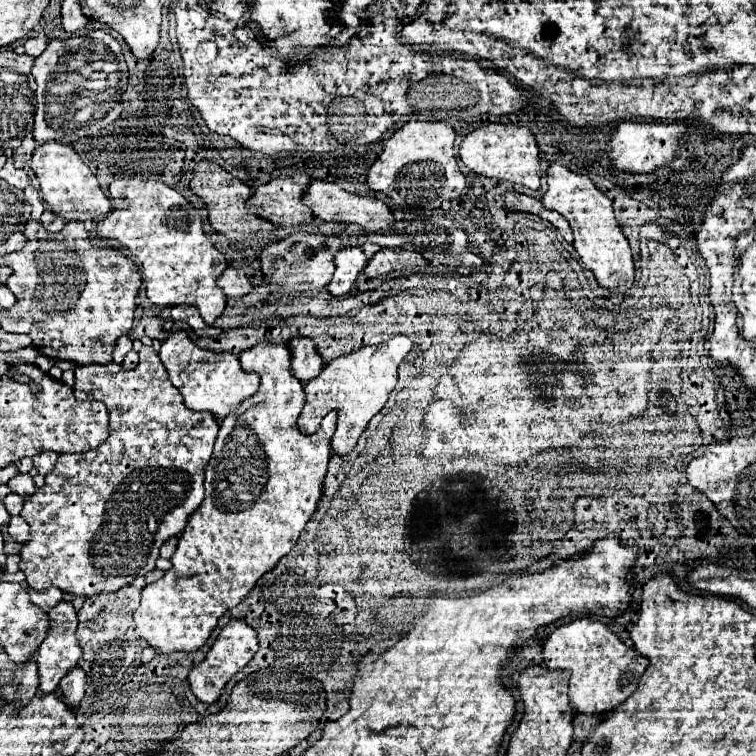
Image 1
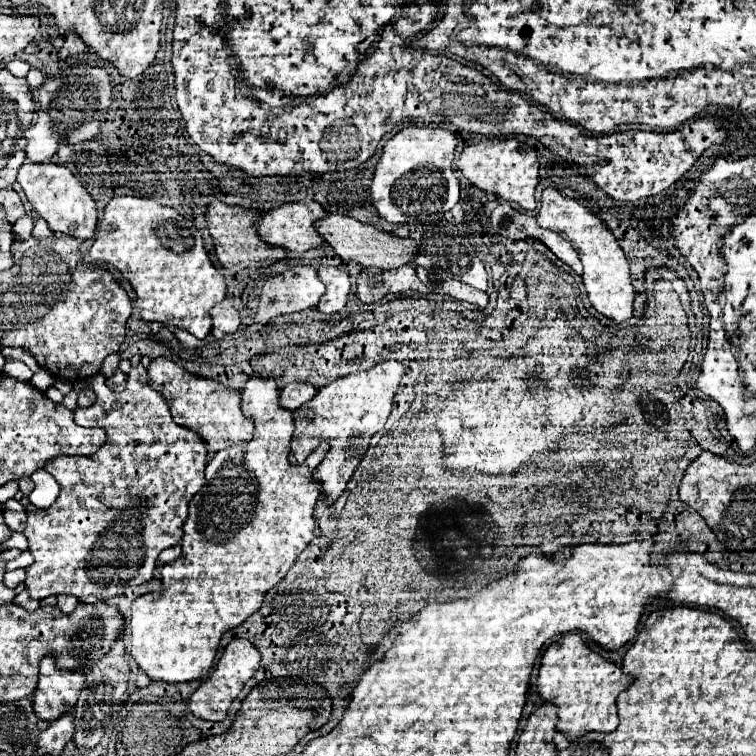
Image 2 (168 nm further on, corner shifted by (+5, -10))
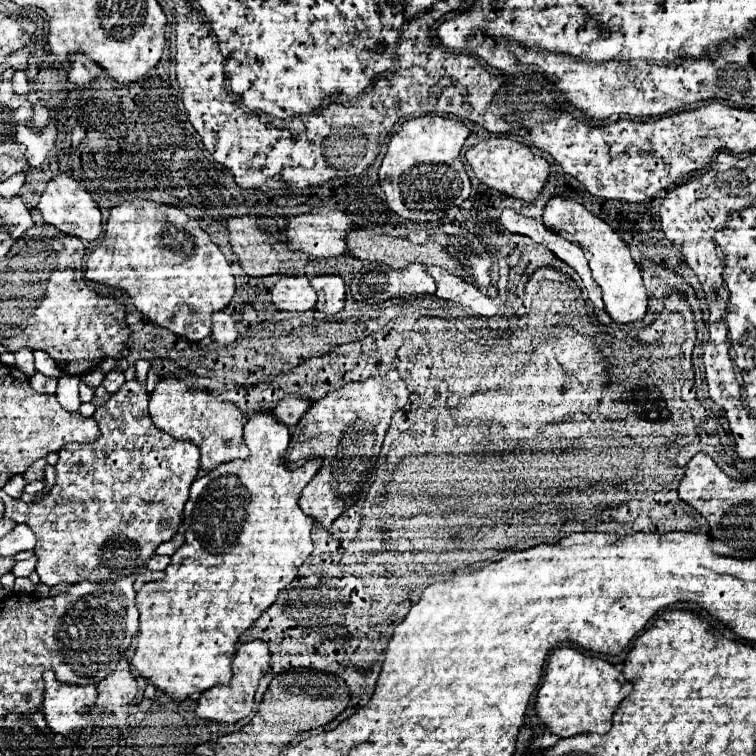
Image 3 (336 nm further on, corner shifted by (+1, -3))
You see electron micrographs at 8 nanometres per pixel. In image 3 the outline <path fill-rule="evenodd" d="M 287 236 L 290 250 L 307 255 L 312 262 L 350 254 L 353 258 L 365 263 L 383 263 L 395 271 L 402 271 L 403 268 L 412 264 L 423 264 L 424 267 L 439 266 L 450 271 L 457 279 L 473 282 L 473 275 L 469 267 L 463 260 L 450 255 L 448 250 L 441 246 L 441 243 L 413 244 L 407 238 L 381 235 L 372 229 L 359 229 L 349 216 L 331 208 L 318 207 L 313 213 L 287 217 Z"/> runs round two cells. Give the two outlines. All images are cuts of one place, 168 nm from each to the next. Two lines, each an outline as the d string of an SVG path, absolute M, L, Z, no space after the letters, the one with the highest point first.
M318 207L313 213L287 217L287 236L290 250L310 257L312 262L326 260L327 258L339 258L348 255L346 244L348 231L357 229L357 225L341 211Z
M352 229L348 231L346 244L348 246L348 253L353 258L360 259L365 263L383 263L395 271L402 271L412 264L423 264L427 266L439 266L446 269L464 282L473 282L473 275L469 271L469 267L461 259L456 259L448 253L448 250L441 246L441 243L428 242L425 244L413 244L407 238L395 238L392 236L385 236L378 234L372 229Z

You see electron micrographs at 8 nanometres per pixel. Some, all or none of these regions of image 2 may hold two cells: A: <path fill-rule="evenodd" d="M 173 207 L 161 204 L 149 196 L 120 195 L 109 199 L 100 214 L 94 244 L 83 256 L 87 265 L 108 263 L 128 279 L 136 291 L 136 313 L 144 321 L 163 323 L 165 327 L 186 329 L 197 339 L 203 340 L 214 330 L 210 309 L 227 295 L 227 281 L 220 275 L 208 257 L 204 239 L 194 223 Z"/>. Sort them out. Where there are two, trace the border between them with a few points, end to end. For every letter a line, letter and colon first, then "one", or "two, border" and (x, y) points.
A: one

